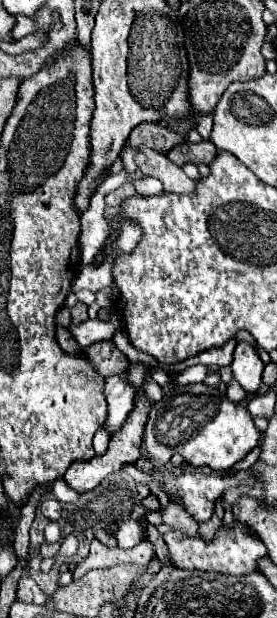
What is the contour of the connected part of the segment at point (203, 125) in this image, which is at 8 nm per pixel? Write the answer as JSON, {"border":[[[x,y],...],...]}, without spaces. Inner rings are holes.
{"border":[[[198,116],[196,120],[196,130],[204,140],[210,140],[210,130],[212,130],[212,116]]]}

